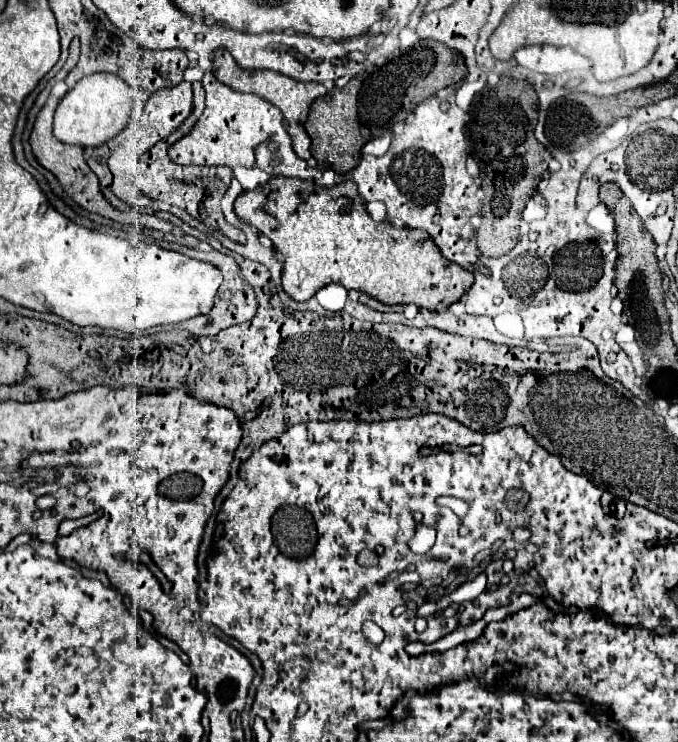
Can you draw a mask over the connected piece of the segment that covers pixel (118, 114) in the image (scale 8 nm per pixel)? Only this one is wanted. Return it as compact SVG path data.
M97 72L81 78L75 88L71 88L57 106L53 134L65 144L75 146L99 146L115 138L129 122L129 112L133 106L133 88L119 80L117 74Z

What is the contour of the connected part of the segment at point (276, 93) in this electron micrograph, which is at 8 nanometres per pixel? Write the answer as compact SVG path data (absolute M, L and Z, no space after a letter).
M219 48L215 52L215 58L213 58L213 74L219 82L223 82L225 86L237 90L237 92L249 92L249 94L257 94L265 100L269 100L271 104L275 104L281 112L283 112L283 118L285 118L285 128L293 140L293 150L297 152L299 158L303 160L309 160L311 158L311 152L309 152L309 136L303 128L305 120L307 120L307 114L309 114L309 106L315 98L319 96L325 96L327 90L323 84L319 82L297 82L289 76L283 76L279 72L273 72L273 70L243 70L237 66L237 62L233 60L233 56L225 50L225 48Z

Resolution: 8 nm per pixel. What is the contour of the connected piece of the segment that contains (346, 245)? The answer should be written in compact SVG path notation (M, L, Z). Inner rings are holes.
M273 176L267 184L241 192L235 200L235 214L273 242L275 250L283 256L285 262L283 290L299 302L309 300L317 290L335 282L347 290L353 288L367 292L383 304L417 304L419 308L443 312L453 302L457 302L473 284L473 274L445 260L425 230L395 228L389 222L375 222L367 214L365 202L361 200L357 186L351 180L341 182L333 188L323 188L299 178Z

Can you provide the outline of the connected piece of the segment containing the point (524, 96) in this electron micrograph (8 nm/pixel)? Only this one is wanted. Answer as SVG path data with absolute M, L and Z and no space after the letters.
M501 76L497 86L475 96L467 112L469 150L479 162L481 188L485 192L481 206L483 222L477 230L477 246L483 256L503 256L519 242L521 212L547 172L551 154L533 134L537 124L537 110L531 108L533 102L535 90L529 82Z

